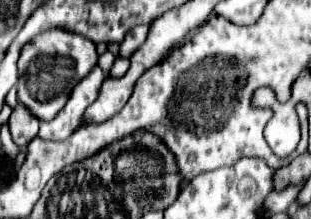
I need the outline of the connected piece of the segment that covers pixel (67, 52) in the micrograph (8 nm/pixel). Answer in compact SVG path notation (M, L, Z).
M55 31L55 37L35 37L23 45L19 57L19 103L39 121L51 121L67 103L71 89L97 65L95 43L69 31Z

